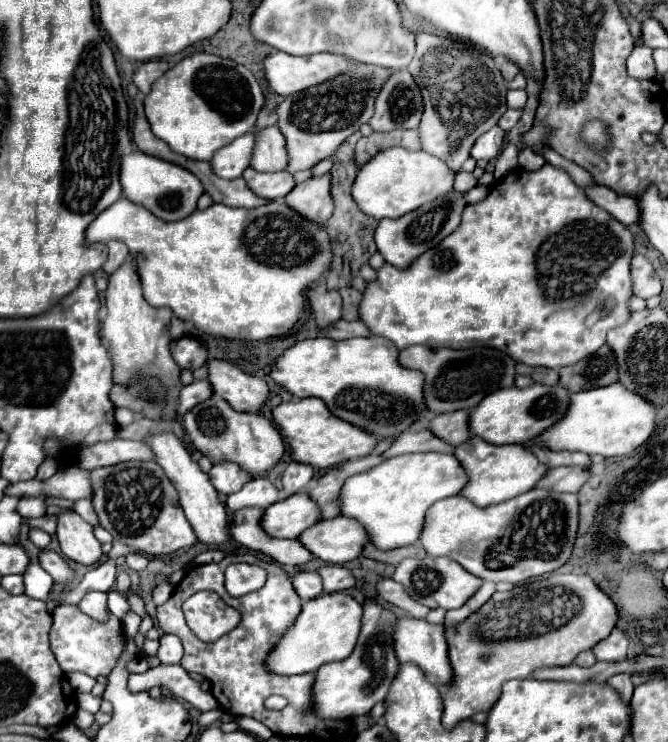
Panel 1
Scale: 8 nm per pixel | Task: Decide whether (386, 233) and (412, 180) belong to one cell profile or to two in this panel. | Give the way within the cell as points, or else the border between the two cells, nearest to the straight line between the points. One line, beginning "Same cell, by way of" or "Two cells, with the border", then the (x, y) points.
Two cells, with the border (379, 221), (385, 218), (400, 218), (409, 212), (413, 212), (413, 210), (417, 210), (417, 208), (421, 208), (423, 204), (433, 201)

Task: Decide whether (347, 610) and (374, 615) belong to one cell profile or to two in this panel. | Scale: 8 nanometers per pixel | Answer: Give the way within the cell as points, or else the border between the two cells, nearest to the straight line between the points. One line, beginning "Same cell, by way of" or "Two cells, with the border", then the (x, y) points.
Two cells, with the border (314, 673), (323, 664), (345, 660), (346, 657), (350, 656), (350, 653), (353, 653), (361, 631), (364, 612), (362, 605)

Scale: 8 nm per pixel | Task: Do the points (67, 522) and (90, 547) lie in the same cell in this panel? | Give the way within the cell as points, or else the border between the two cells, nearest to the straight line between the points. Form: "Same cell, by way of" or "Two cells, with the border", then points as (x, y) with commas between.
Same cell, by way of (76, 534)

